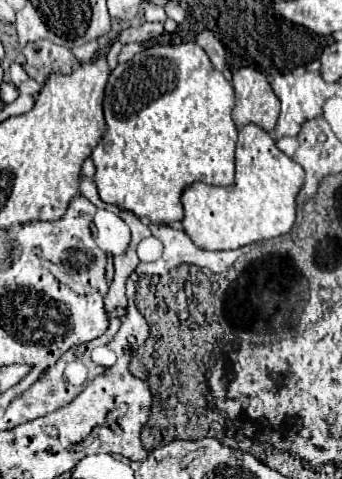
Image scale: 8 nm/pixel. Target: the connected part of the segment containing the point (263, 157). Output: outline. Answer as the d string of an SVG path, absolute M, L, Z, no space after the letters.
M247 124L238 133L233 186L219 188L203 182L189 186L183 192L183 228L199 248L207 250L233 250L283 236L295 224L297 194L303 180L303 168L293 158L285 156L263 128Z

